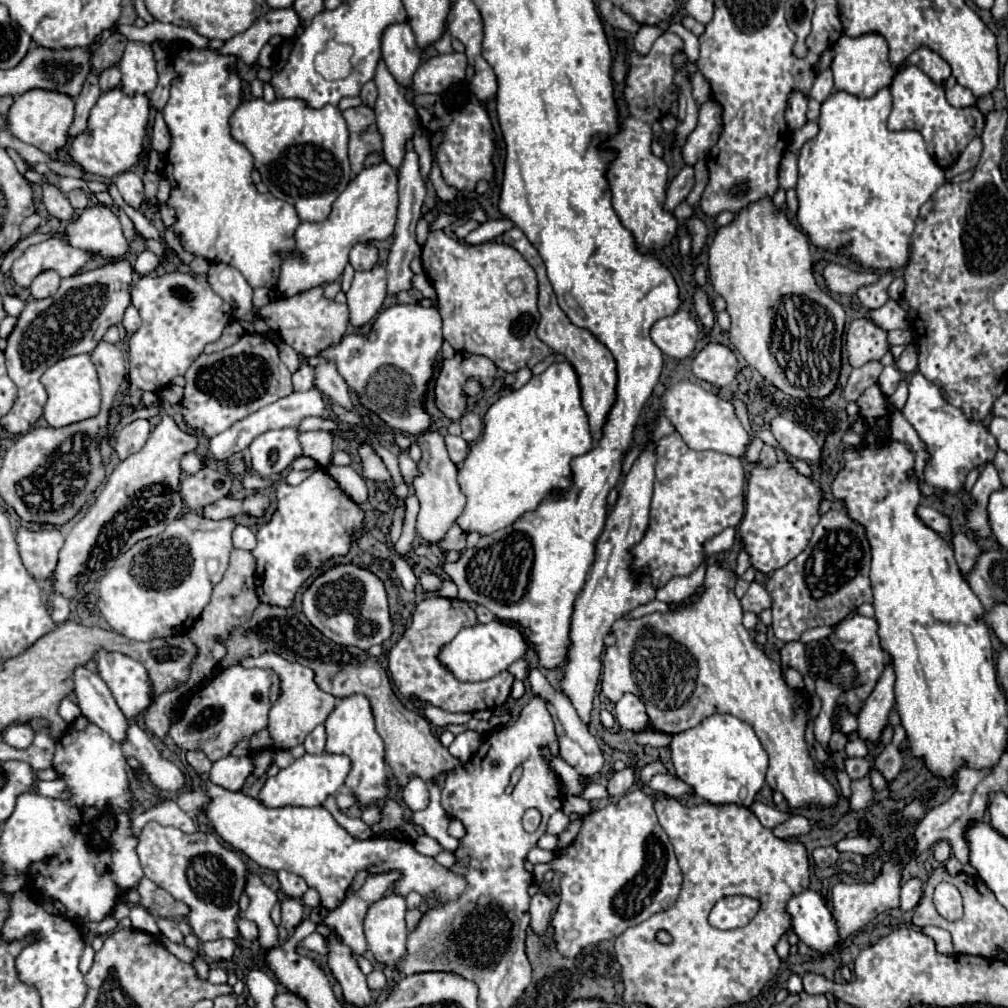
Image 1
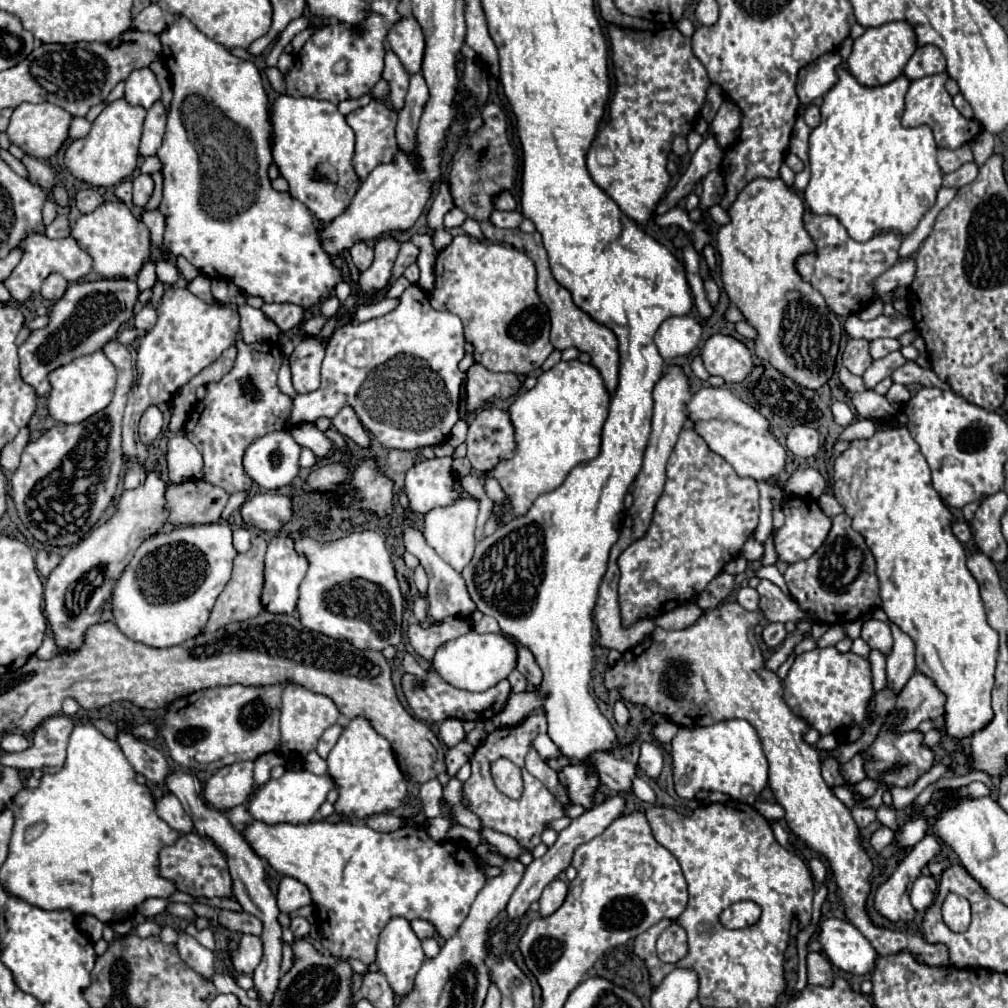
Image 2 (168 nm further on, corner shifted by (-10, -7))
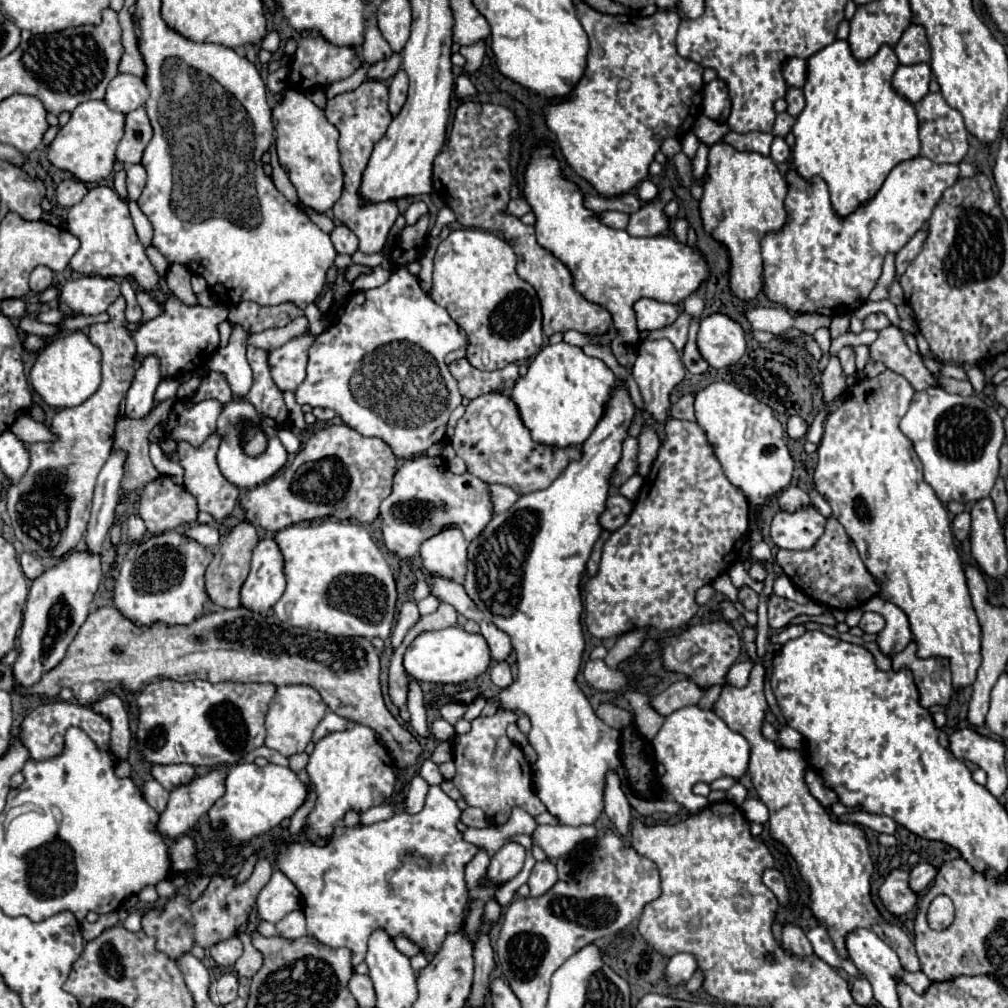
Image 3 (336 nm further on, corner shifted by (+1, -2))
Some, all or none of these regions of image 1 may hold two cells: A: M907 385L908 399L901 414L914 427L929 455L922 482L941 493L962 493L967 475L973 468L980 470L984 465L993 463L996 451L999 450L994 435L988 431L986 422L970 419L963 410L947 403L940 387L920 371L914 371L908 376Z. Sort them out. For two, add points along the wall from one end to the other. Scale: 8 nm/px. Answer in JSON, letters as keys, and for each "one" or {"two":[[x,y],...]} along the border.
{"A":"one"}

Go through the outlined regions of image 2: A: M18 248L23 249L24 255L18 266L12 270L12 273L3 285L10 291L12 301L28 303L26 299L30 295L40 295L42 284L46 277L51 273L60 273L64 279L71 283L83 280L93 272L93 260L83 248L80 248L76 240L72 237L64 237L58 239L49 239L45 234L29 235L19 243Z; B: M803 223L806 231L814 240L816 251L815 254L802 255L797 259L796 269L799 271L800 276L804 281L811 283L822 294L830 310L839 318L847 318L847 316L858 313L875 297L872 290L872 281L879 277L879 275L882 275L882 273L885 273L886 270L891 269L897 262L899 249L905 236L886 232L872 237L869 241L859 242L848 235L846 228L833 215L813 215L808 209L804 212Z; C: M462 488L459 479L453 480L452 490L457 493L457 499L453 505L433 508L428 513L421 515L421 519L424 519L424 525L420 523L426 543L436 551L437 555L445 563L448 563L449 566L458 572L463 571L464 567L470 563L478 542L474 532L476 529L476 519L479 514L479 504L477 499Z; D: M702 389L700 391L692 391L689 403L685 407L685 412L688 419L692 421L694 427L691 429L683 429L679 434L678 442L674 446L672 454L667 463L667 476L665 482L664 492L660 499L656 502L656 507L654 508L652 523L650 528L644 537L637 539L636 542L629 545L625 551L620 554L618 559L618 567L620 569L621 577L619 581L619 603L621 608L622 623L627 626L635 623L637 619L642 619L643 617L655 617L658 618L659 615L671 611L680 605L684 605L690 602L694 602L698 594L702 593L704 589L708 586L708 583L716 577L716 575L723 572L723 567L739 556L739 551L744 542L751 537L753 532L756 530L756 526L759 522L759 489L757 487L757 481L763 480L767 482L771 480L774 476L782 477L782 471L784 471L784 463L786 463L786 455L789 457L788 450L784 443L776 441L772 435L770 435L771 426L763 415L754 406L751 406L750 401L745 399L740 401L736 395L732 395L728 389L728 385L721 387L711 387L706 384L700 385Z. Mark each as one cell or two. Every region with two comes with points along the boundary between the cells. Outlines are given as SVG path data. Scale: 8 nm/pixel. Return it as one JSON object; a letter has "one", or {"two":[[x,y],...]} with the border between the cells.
{"A":"one","B":"one","C":"one","D":{"two":[[693,428],[705,444],[713,452],[719,454],[740,476],[750,476],[757,480]]}}

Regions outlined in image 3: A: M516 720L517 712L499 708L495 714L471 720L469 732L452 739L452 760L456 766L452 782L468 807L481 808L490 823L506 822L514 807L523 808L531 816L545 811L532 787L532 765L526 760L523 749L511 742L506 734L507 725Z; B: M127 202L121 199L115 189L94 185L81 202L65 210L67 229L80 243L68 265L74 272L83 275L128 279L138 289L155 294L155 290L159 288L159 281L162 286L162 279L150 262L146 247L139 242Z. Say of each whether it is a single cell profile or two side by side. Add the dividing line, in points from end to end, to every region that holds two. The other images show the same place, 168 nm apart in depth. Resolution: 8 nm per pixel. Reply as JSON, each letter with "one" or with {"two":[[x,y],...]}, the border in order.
{"A":"one","B":"one"}

